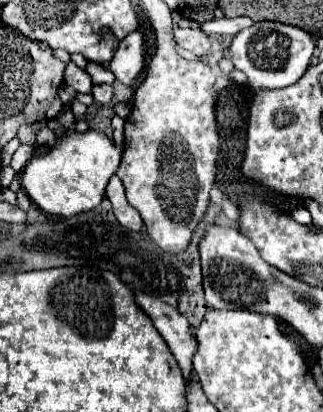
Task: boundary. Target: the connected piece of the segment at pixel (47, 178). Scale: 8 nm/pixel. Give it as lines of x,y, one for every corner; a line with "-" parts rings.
52,119
48,127
62,131
62,137
58,137
56,147
52,147
46,155
30,159
30,163
24,167
20,175
24,191
42,211
52,215
72,217
76,213
94,209
104,197
108,179
116,173
122,161
122,149
98,129
78,133
74,127
62,125
58,119

